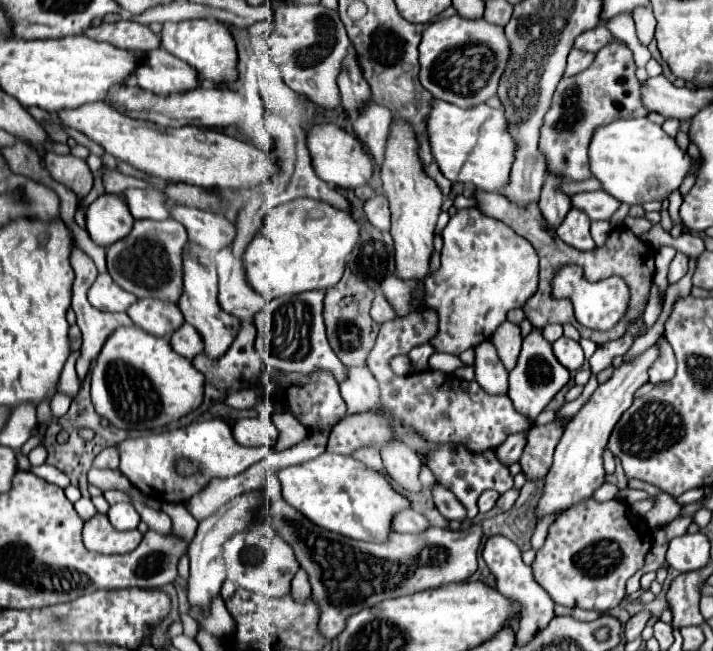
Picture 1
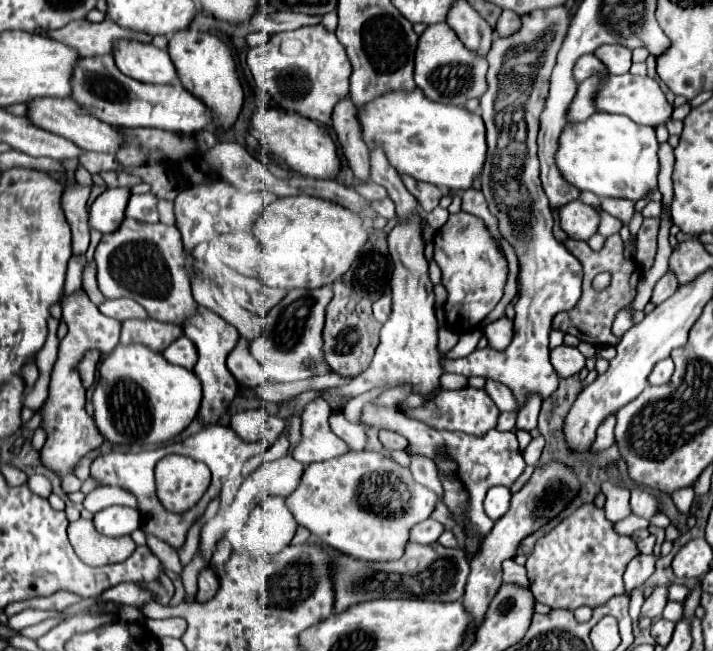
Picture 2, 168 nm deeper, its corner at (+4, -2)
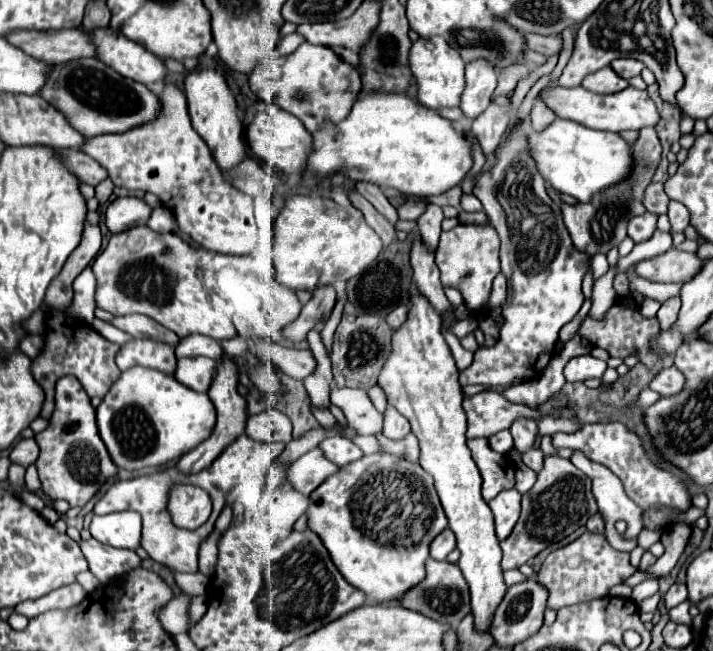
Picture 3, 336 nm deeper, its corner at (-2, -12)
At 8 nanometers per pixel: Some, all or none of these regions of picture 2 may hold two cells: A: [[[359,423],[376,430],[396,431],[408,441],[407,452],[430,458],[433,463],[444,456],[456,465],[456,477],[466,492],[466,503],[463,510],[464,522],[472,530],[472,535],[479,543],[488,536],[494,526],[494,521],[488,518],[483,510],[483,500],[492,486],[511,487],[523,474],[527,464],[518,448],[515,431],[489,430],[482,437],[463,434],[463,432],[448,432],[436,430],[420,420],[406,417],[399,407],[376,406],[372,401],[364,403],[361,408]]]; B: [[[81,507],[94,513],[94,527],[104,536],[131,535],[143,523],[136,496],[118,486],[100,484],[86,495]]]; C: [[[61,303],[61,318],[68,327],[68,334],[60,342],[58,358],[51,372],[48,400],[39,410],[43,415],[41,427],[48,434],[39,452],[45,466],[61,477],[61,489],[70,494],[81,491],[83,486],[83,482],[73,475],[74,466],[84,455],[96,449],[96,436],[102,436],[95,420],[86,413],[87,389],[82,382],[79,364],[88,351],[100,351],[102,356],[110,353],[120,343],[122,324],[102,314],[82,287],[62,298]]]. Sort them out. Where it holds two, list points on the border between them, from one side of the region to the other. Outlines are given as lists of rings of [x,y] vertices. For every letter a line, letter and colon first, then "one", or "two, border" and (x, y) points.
A: one
B: two, border (138, 510), (125, 505), (110, 505), (94, 513)
C: one

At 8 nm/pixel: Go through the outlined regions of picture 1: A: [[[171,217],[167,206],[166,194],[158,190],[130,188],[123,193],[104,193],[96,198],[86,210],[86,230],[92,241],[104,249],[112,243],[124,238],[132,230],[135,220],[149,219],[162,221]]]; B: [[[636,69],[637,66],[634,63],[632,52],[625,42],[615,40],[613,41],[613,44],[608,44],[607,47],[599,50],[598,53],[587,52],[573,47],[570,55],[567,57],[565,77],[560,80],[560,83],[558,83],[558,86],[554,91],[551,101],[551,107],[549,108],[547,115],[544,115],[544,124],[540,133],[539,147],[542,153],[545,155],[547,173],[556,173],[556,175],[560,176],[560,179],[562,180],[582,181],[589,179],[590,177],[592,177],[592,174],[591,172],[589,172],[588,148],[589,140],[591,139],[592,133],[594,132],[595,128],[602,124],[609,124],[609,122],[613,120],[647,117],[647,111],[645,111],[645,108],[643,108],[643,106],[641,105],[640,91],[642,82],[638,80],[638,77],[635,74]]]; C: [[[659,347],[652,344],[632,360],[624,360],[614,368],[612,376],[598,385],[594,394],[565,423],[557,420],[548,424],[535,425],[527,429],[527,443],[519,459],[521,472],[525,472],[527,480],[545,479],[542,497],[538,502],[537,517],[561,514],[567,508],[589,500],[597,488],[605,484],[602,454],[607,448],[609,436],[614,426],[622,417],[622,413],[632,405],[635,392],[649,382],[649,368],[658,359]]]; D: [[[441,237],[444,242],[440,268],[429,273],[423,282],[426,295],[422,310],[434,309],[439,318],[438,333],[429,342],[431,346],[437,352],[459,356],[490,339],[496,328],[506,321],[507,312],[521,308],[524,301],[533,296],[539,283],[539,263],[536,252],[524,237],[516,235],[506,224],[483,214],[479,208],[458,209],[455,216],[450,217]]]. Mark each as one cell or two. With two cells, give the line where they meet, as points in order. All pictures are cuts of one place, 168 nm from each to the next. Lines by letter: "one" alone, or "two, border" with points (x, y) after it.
A: two, border (123, 193), (122, 195), (127, 203), (129, 213), (135, 219)
B: two, border (595, 53), (593, 61), (587, 68), (576, 75), (565, 77)
C: two, border (564, 423), (563, 432), (555, 445), (552, 462), (544, 476), (545, 478)
D: one

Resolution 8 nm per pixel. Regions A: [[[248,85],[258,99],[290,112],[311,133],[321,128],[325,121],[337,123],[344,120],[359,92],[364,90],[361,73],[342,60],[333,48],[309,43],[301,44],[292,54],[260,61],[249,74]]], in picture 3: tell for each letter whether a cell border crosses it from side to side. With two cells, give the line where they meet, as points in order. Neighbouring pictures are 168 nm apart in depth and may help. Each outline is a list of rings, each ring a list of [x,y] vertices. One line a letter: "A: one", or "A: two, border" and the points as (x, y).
A: one

